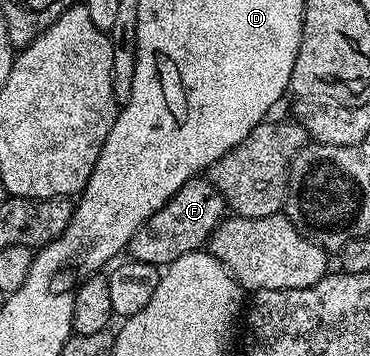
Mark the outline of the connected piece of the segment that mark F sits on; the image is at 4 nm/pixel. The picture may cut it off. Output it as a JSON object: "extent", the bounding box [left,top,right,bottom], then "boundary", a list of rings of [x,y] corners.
{"extent":[126,175,228,267],"boundary":[[[200,175],[189,179],[161,211],[157,211],[133,235],[128,243],[126,252],[130,260],[140,261],[166,267],[173,263],[173,259],[181,259],[181,255],[202,250],[210,242],[213,231],[225,219],[228,212],[227,202],[224,201],[221,191],[213,187],[213,183],[206,176]]]}

